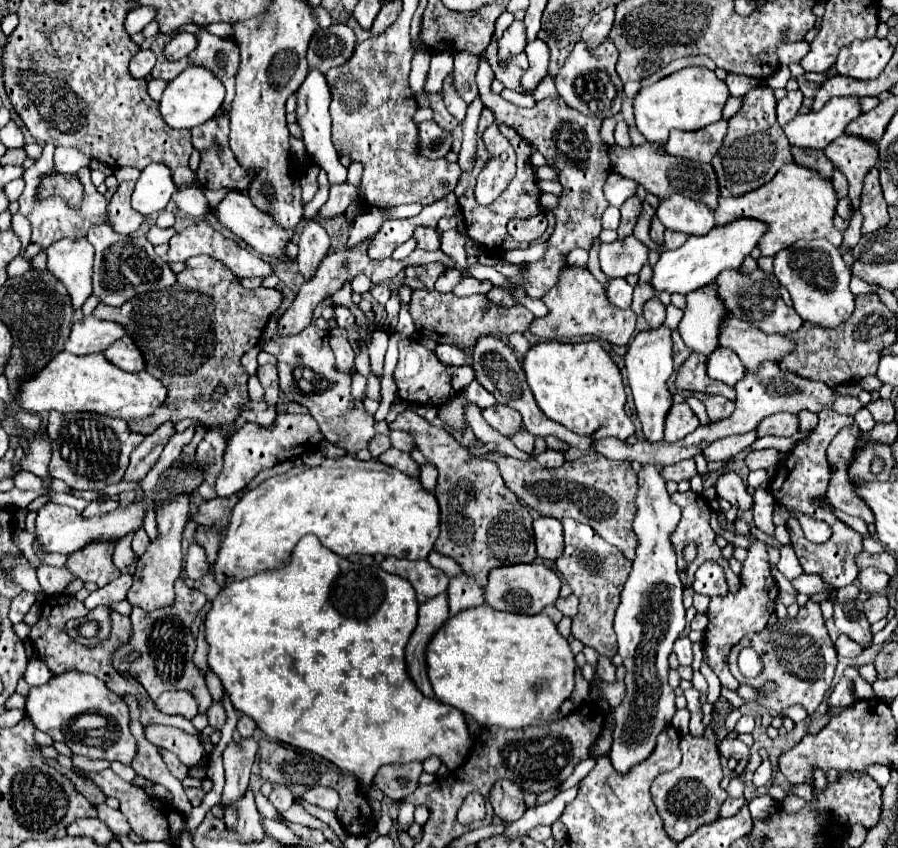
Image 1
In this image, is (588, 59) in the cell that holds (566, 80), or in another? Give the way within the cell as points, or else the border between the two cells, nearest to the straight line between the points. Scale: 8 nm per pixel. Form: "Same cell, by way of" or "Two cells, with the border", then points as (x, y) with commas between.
Same cell, by way of (577, 71)

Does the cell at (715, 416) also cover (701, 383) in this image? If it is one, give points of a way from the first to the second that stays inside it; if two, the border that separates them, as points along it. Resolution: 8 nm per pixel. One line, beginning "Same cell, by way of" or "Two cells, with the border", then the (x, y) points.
Two cells, with the border (689, 393), (695, 391), (703, 392), (706, 394), (723, 396), (724, 398), (727, 398), (728, 400), (735, 402)

